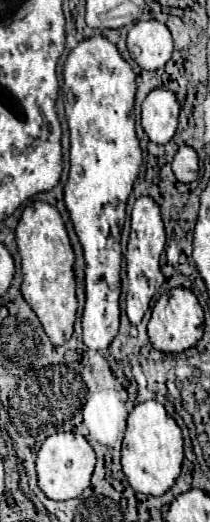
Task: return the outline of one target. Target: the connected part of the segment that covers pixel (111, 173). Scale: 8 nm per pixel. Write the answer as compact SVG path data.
M105 36L81 40L67 56L63 66L65 90L71 92L73 104L65 106L65 116L71 130L71 170L65 186L65 206L71 214L75 232L85 252L85 310L81 316L83 342L87 348L105 350L119 330L119 296L121 296L121 230L119 218L125 218L125 202L133 182L141 170L143 152L135 134L135 70L123 60L121 52Z

